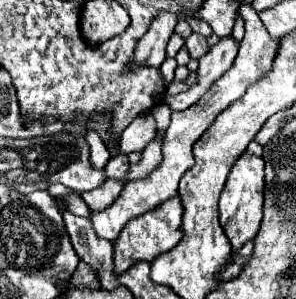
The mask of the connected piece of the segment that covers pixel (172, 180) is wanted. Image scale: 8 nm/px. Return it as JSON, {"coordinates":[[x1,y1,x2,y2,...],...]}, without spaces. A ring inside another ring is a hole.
{"coordinates":[[260,21,246,23,246,35,240,41,240,51,238,51,230,71,224,73,220,79,216,79,216,83,212,83,208,95,204,95,204,99,200,99,200,103,194,103,192,107,188,107,188,111,174,111,172,113,170,125,164,133,162,163,152,173,148,173,144,179,136,179,136,181,126,183,126,187,122,189,122,193,118,195,118,199,110,207,106,207,104,211,98,211,98,213,90,211,90,223,96,231,96,235,100,235,102,239,114,241,128,221,144,215,146,211,152,211,154,207,158,207,164,201,178,195,180,177,194,165,194,155,192,155,194,143,200,139,200,135,212,125,212,121,232,101,238,101,250,85,254,85,264,75,268,75,268,71,272,69,272,63,276,59,278,47,280,47,280,39,272,39,268,35,268,31,264,31,264,25],[248,25,252,25,252,27,248,27]]}

